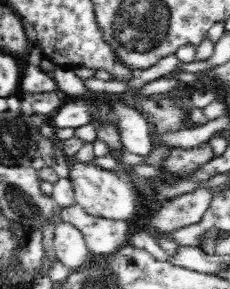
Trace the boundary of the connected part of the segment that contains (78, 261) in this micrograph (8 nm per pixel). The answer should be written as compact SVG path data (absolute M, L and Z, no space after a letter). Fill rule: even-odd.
M59 219L55 223L53 245L57 258L71 272L80 270L92 256L82 231Z

